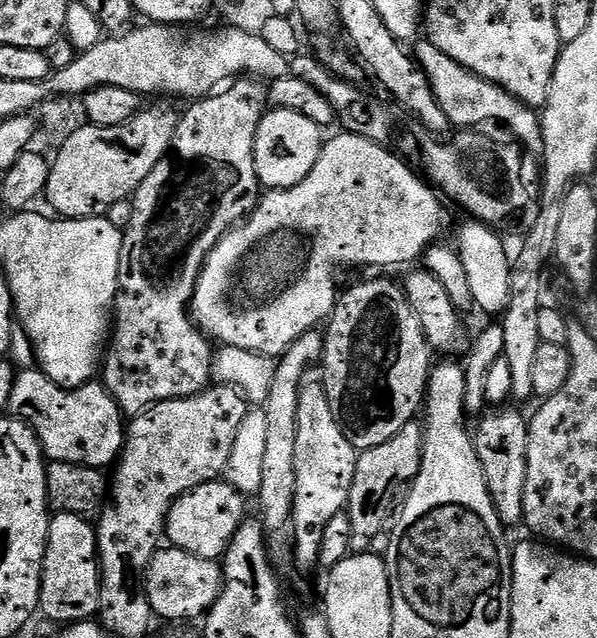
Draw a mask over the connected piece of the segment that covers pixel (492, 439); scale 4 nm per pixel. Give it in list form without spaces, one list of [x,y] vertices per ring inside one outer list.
[[[495,409],[492,413],[484,412],[478,418],[479,426],[474,426],[473,440],[477,459],[481,459],[481,471],[485,471],[485,483],[489,487],[489,495],[493,499],[493,507],[503,520],[504,526],[517,527],[523,525],[523,504],[525,503],[525,479],[529,475],[529,424],[526,416],[522,417],[515,409]]]

